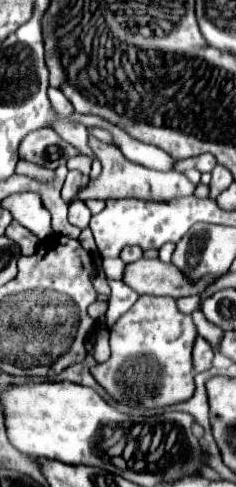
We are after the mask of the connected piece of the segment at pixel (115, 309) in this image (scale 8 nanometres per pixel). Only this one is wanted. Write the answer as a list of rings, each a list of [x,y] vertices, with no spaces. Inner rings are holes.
[[[109,280],[109,288],[111,288],[111,298],[109,298],[109,310],[105,314],[105,322],[107,327],[111,328],[115,324],[115,320],[119,320],[139,298],[139,294],[129,288],[123,280]]]

